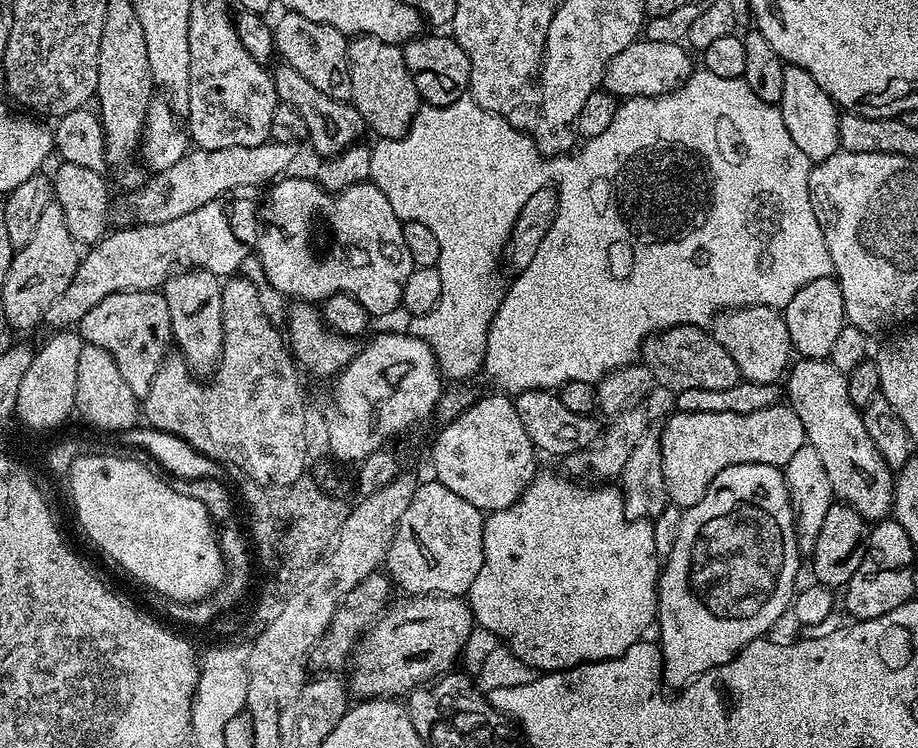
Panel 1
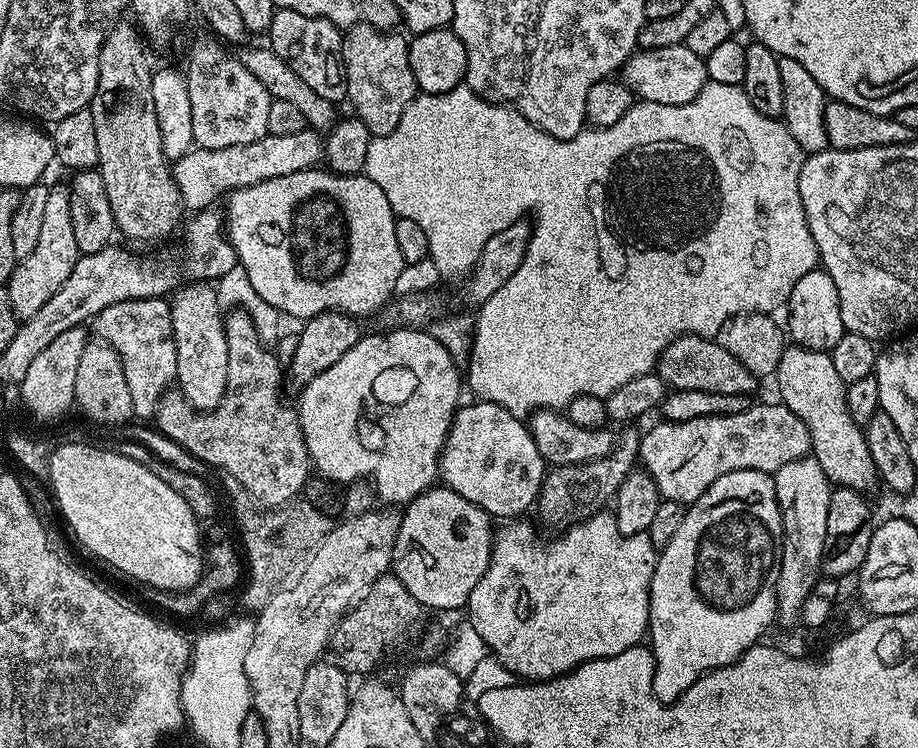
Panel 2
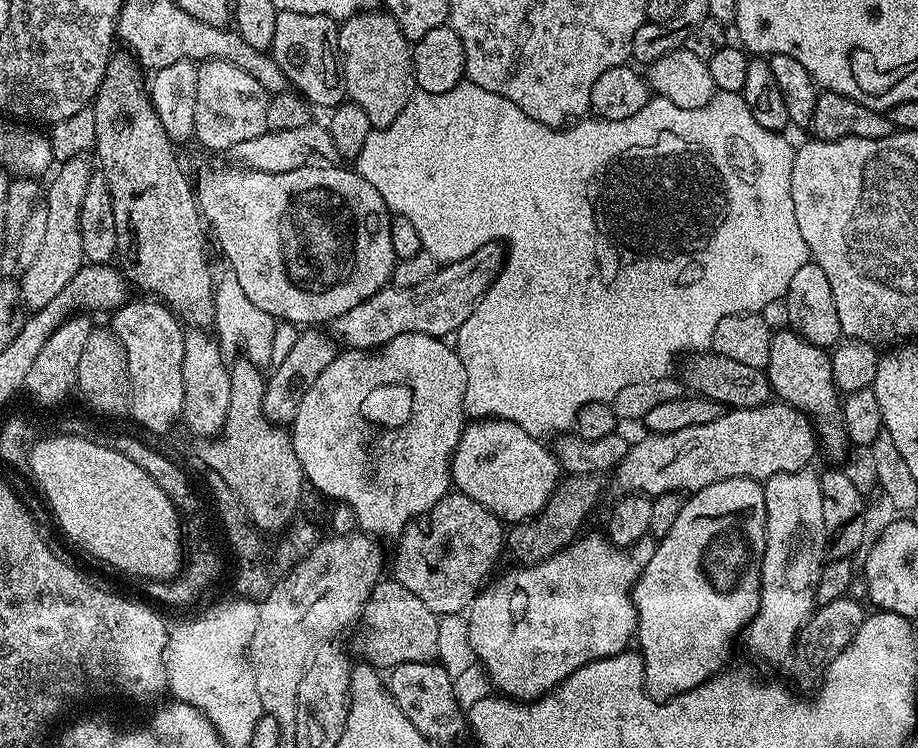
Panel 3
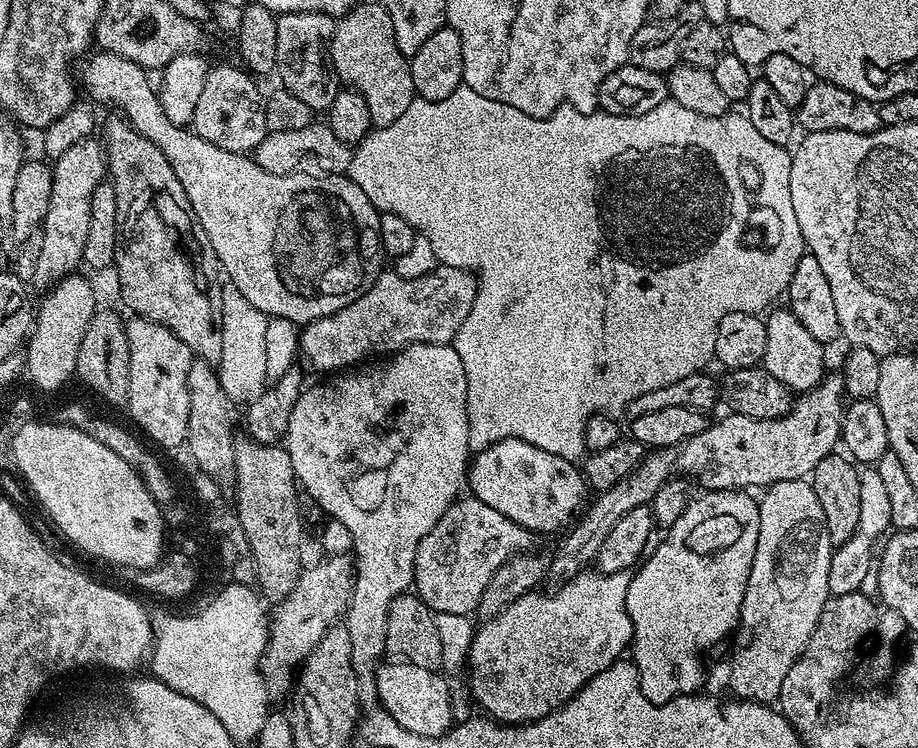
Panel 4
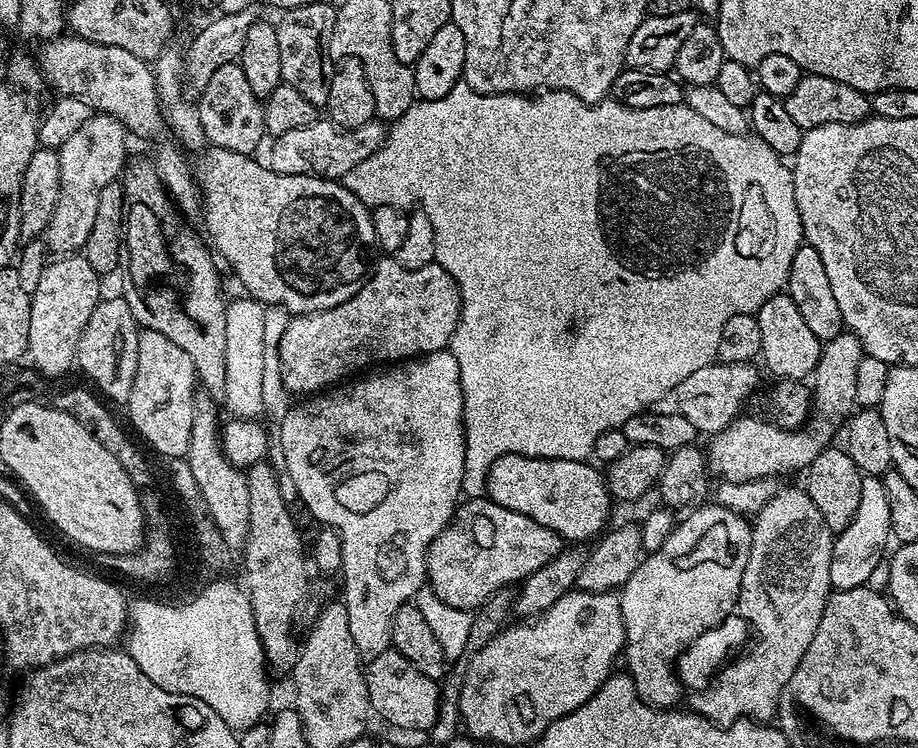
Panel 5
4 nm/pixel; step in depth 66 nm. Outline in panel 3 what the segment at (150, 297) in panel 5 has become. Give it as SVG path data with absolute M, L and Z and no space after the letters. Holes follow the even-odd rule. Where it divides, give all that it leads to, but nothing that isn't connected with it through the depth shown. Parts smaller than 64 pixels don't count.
M127 50L109 56L106 74L100 83L96 99L90 105L94 114L96 147L94 156L100 159L99 171L110 186L114 202L114 230L118 230L116 256L119 271L133 289L141 288L155 298L189 327L206 328L215 321L214 294L216 285L212 268L208 265L208 252L204 249L206 224L196 202L193 181L188 180L180 160L176 157L174 141L160 125L158 114L146 87L146 76L135 56Z

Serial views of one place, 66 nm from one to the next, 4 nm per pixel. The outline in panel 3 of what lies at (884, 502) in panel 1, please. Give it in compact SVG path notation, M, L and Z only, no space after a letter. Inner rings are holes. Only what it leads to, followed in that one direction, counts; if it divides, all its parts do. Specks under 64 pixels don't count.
M773 331L770 342L770 358L766 369L773 393L783 403L804 412L814 421L819 447L832 462L840 462L844 451L850 448L848 435L844 429L844 419L840 413L841 393L832 381L832 357L825 349L806 342L797 332Z

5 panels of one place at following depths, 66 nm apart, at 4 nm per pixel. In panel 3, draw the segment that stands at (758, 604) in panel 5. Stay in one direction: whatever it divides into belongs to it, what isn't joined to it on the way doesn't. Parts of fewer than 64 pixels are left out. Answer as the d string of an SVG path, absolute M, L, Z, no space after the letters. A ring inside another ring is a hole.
M812 470L774 474L763 481L766 498L766 550L760 571L760 605L742 636L742 644L756 660L780 660L793 655L804 626L817 607L818 580L828 554L828 531L822 518L822 486L819 475Z

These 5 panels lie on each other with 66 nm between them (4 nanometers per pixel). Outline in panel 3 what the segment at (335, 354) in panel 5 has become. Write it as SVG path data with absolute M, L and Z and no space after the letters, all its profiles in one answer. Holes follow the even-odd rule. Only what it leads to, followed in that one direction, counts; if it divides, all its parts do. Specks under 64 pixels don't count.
M493 242L484 244L474 254L453 264L437 267L436 273L418 286L381 288L366 302L354 306L345 316L331 321L330 332L337 341L344 340L348 350L371 350L398 338L398 334L430 334L441 338L451 337L474 314L478 302L504 267L505 245Z

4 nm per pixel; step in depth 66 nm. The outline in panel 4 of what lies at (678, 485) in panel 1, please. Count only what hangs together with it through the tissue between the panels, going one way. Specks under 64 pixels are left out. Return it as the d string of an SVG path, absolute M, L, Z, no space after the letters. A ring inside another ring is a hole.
M825 378L817 388L797 395L791 410L782 418L759 420L735 414L724 414L720 421L709 423L702 434L684 441L671 453L675 471L685 478L691 478L701 489L710 492L734 492L737 490L763 490L774 482L790 482L811 477L822 462L822 458L833 455L840 444L840 427L846 407L846 393L843 379ZM666 448L649 451L644 461L630 475L622 478L622 482L610 486L610 490L599 493L595 497L597 500L587 505L579 519L559 537L561 540L556 553L551 553L547 573L549 581L563 582L583 571L592 561L595 561L598 550L602 550L602 542L606 542L608 531L612 529L614 522L618 522L618 518L622 518L622 514L626 514L626 510L634 510L634 506L643 504L651 505L654 494L658 494L660 487L670 479L668 456L670 452Z

